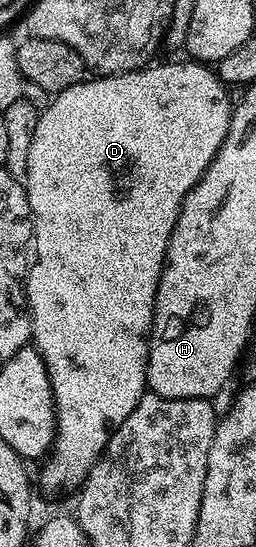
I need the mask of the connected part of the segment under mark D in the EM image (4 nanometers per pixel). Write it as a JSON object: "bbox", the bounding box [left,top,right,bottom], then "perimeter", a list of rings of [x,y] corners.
{"bbox":[23,61,231,491],"perimeter":[[[188,61],[189,63],[161,63],[158,67],[154,65],[146,65],[139,71],[125,71],[121,75],[102,75],[100,77],[86,77],[80,83],[71,85],[67,89],[56,92],[52,96],[53,99],[37,116],[37,124],[35,125],[35,138],[31,140],[31,149],[27,157],[27,169],[25,170],[25,192],[29,198],[29,214],[33,220],[33,242],[32,250],[37,250],[37,260],[34,261],[33,267],[28,268],[27,274],[23,279],[25,289],[25,302],[29,312],[29,325],[31,328],[31,343],[37,348],[37,352],[43,357],[45,368],[49,374],[51,381],[51,389],[53,390],[53,407],[57,411],[57,434],[53,437],[53,445],[48,455],[44,456],[41,467],[41,483],[49,491],[61,491],[64,487],[80,488],[84,484],[88,473],[92,466],[95,465],[100,458],[105,444],[115,434],[121,423],[132,410],[139,405],[140,398],[147,392],[147,365],[149,364],[149,336],[153,330],[153,306],[155,305],[155,297],[157,296],[157,286],[159,285],[159,277],[161,270],[165,264],[165,254],[167,253],[167,245],[171,241],[171,233],[175,229],[175,221],[181,212],[181,203],[187,197],[189,190],[201,180],[201,175],[209,168],[211,161],[215,157],[215,153],[221,147],[222,141],[227,137],[227,129],[229,128],[229,116],[231,114],[231,99],[229,103],[230,92],[227,90],[226,84],[221,82],[221,78],[217,76],[216,70],[212,66],[206,65],[200,61]]]}

